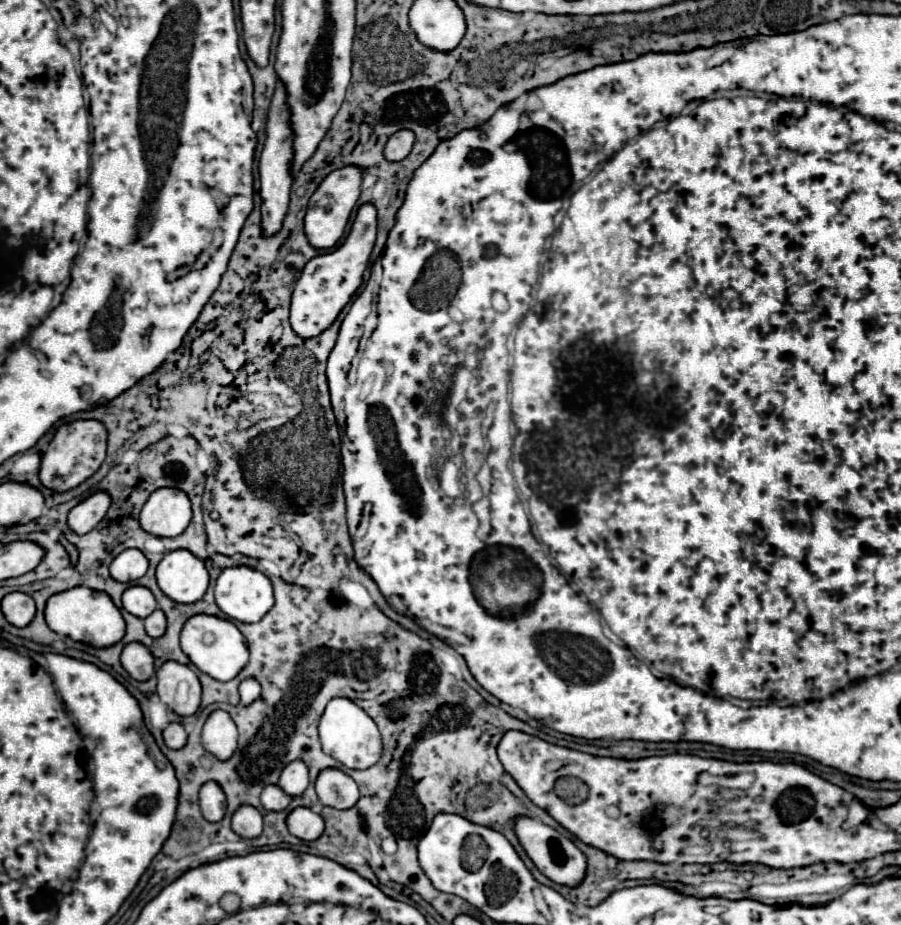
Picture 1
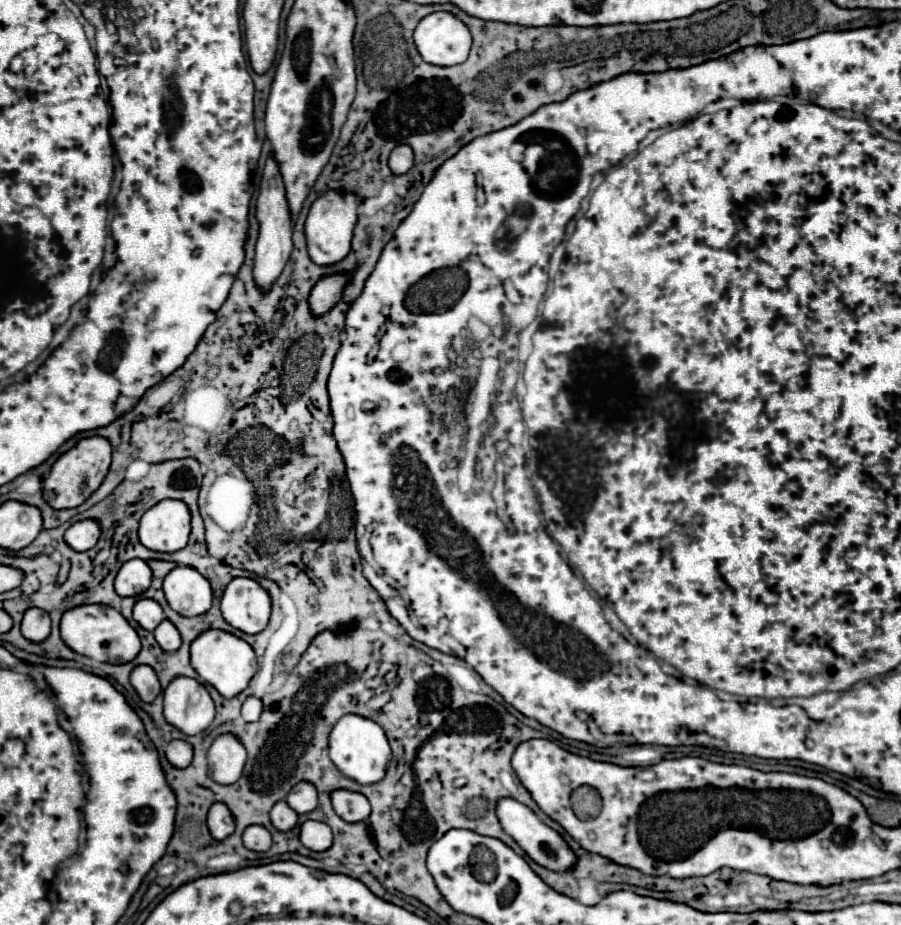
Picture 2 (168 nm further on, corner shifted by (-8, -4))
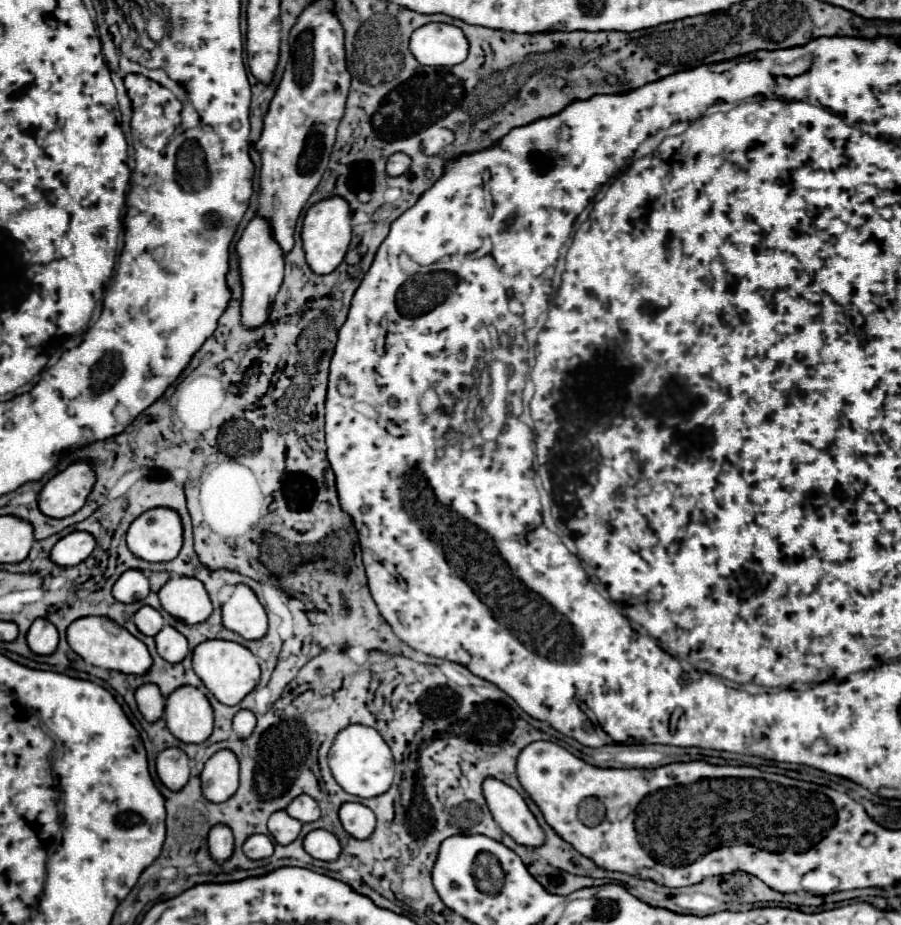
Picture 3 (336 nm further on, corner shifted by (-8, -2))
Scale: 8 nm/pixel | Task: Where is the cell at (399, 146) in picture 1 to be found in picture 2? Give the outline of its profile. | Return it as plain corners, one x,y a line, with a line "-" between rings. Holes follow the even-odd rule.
399,145
389,155
389,169
395,175
403,175
413,167
413,149
409,145

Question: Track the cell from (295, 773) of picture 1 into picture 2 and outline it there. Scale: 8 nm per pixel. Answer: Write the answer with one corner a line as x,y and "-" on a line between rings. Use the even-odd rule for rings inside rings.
301,783
301,785
295,785
291,789
291,793
287,795
287,805
297,811
299,815
303,813
309,813
317,807
317,791
313,789
313,785
309,783

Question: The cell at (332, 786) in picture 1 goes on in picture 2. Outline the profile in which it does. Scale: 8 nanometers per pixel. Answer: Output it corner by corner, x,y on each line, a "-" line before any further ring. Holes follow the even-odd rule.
339,789
337,793
331,795
331,801
333,801
335,813
347,823
359,823
359,821
369,819
371,807
369,807
369,801
361,793

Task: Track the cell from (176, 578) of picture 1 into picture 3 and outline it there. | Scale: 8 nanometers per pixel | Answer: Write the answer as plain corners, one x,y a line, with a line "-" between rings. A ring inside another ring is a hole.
173,575
159,591
163,609
175,619
195,625
205,621
213,609
205,585
199,579

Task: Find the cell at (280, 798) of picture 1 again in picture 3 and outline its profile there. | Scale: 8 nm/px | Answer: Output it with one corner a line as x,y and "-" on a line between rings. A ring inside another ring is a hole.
275,811
269,817
269,833
281,845
287,845
287,843
295,841
299,831
301,831
301,823
297,823
297,819
289,817
287,811

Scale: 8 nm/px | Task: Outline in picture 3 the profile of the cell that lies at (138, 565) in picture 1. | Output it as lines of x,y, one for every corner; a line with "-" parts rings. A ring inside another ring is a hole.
137,569
125,571
125,575
121,575
113,585
113,597
121,603
141,601
147,595
149,595
149,579
145,577
143,571

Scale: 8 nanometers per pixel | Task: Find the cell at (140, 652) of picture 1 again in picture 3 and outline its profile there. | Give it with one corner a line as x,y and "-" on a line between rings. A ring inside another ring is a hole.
145,683
145,685
137,687
135,699
137,699
139,711
143,713
143,717
147,721
157,721
163,717
165,697
161,695
161,691
157,691
157,687
153,687
153,683

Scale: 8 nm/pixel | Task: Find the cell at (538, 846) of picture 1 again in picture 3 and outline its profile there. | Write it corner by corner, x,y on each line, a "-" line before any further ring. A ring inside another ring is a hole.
489,777
483,783
483,793
493,819
515,843
531,849
545,845
545,831
513,787

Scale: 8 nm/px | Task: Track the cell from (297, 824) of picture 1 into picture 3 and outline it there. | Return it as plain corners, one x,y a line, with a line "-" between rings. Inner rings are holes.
315,829
315,831
307,833
303,847
311,857
321,859
321,861
333,861
341,853
341,845
339,845
337,837
325,829

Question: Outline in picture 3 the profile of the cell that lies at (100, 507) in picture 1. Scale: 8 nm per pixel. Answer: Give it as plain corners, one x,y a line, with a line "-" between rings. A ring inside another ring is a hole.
73,531
55,543
51,559
61,567
71,567
85,561
91,555
93,547
95,547
93,535
89,535
87,531

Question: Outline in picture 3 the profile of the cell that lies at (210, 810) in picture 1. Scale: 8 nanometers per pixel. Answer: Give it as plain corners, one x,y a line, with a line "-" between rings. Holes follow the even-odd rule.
217,823
217,827
211,827
209,831
209,851
213,859
229,859
233,853
233,833
223,823

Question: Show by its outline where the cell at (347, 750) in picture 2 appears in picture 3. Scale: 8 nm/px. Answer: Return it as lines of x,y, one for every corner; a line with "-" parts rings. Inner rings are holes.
349,725
341,729
329,751
329,767
335,781
351,795
375,797
385,793
393,783
393,755
385,739
373,727

